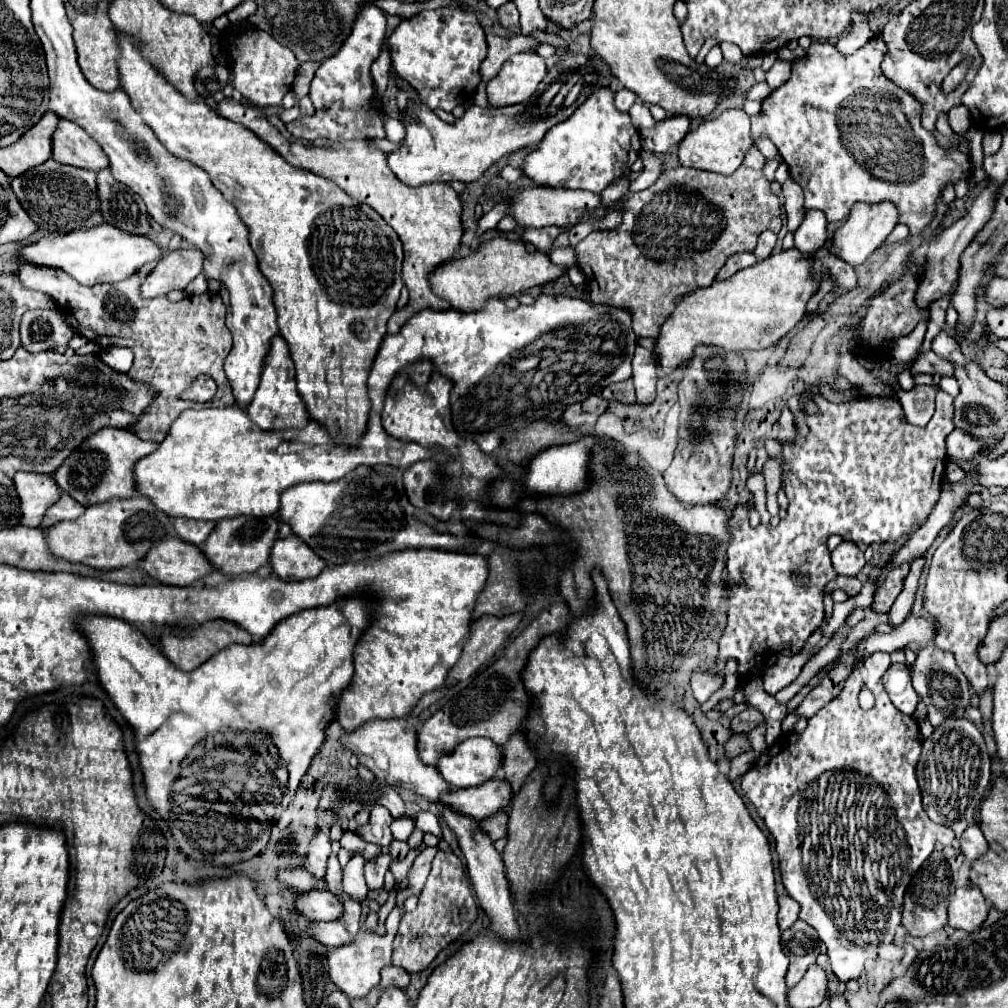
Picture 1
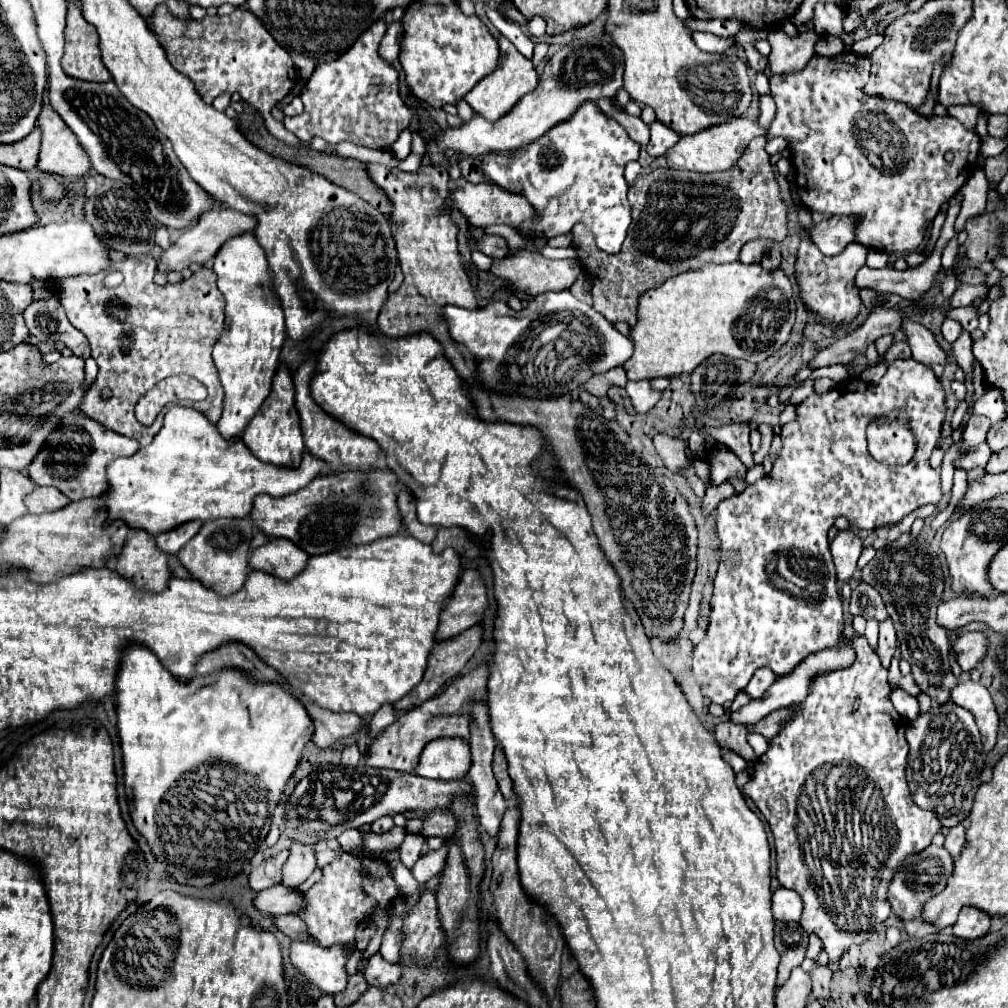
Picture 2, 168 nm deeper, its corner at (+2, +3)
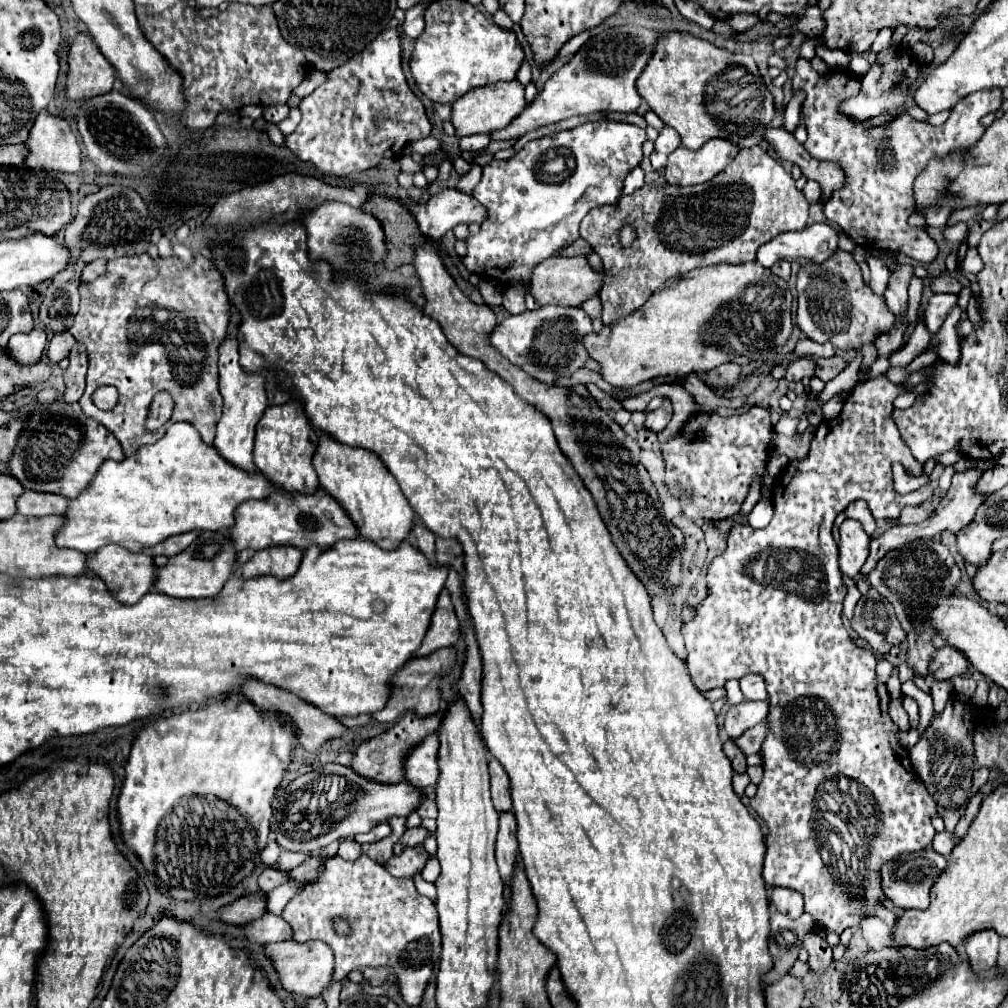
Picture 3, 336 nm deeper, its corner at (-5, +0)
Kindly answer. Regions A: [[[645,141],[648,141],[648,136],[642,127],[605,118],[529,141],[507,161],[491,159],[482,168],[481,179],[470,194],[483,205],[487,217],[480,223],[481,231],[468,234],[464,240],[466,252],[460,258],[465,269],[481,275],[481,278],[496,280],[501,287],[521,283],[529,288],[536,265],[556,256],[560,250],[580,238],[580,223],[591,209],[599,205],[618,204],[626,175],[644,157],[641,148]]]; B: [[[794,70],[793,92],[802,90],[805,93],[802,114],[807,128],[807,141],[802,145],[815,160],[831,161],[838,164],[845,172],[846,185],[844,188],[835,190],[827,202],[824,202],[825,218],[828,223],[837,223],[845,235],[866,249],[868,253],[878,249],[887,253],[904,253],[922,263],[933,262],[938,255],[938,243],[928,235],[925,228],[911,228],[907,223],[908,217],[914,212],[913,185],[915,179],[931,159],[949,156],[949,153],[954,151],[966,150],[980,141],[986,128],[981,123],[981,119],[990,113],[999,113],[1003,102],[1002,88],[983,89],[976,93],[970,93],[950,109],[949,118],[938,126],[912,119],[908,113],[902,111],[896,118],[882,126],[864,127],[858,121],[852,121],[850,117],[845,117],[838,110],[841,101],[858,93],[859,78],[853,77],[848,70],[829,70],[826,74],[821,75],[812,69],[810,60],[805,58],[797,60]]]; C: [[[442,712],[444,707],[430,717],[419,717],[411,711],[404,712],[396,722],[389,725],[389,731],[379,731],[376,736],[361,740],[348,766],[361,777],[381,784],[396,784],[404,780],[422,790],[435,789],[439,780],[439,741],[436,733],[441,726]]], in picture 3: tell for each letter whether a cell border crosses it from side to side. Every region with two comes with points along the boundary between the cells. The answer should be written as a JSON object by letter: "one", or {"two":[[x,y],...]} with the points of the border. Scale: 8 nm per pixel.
{"A":"one","B":"one","C":{"two":[[435,734],[427,734],[406,753],[402,764],[404,779]]}}

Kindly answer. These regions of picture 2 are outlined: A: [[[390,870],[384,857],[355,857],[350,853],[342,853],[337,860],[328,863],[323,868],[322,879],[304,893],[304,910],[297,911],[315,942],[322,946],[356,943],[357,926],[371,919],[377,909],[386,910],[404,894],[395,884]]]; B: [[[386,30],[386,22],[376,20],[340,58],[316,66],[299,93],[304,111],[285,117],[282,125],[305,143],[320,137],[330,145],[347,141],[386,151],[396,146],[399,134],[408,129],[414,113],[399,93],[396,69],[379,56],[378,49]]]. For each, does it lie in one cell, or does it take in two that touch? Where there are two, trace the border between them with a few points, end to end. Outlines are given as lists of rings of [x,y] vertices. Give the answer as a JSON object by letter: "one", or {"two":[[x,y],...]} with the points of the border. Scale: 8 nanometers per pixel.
{"A":"one","B":"one"}

